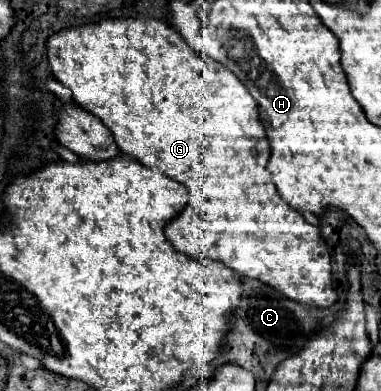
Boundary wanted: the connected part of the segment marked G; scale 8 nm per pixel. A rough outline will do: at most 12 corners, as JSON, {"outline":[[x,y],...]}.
{"outline":[[156,18],[48,38],[120,152],[184,184],[164,232],[336,302],[318,226],[266,170],[258,106]]}

